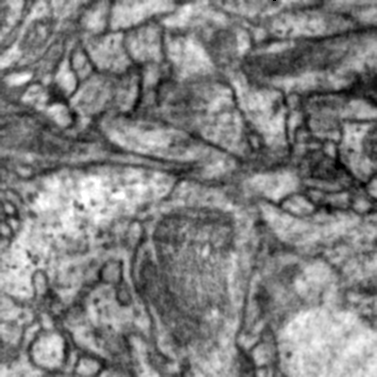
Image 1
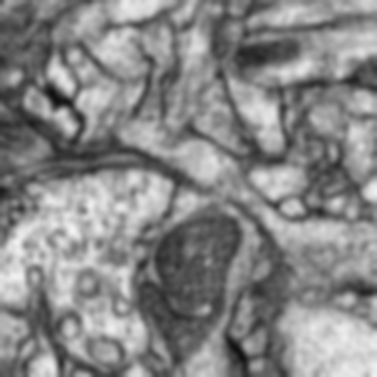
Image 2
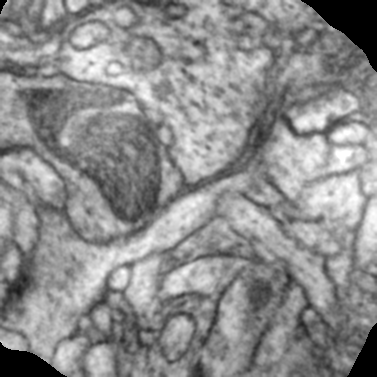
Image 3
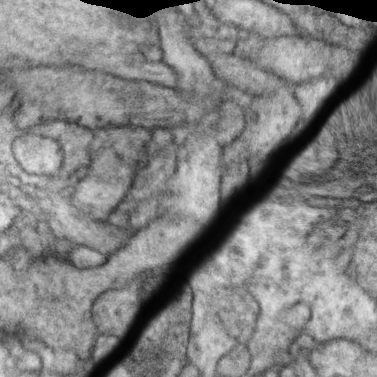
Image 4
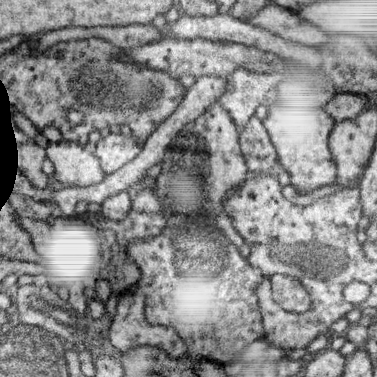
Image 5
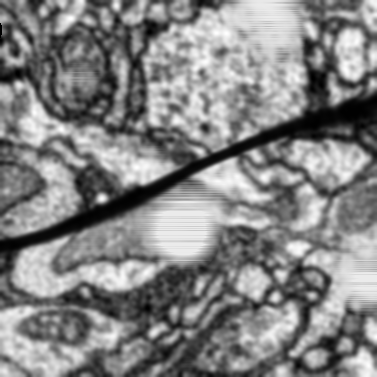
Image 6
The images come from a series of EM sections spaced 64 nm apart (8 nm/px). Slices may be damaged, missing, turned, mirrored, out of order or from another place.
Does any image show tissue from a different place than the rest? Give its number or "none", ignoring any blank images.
6

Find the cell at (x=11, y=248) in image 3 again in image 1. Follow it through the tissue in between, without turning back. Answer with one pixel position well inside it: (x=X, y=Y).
(x=364, y=300)

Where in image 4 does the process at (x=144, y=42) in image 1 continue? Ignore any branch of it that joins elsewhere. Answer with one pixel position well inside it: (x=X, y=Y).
(x=227, y=122)

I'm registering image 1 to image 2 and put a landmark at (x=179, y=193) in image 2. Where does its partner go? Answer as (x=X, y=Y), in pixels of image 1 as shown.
(x=180, y=186)

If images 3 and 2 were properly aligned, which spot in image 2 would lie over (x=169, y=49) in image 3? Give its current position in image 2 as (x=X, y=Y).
(x=73, y=267)

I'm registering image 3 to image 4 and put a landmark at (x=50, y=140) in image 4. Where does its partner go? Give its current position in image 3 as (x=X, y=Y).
(x=193, y=327)

